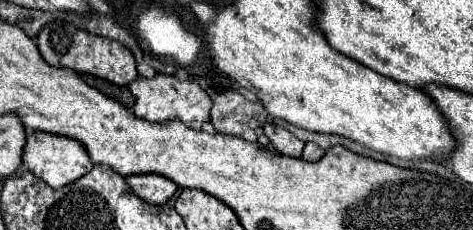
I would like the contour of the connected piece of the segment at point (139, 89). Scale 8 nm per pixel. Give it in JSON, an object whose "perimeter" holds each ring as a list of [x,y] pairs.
{"perimeter":[[[155,75],[151,79],[139,77],[129,85],[129,89],[137,97],[133,111],[139,119],[147,119],[151,123],[167,123],[167,121],[179,119],[181,123],[185,123],[189,129],[195,129],[195,131],[199,131],[201,125],[209,121],[211,99],[193,79],[183,81],[183,79],[177,79],[175,75]]]}

